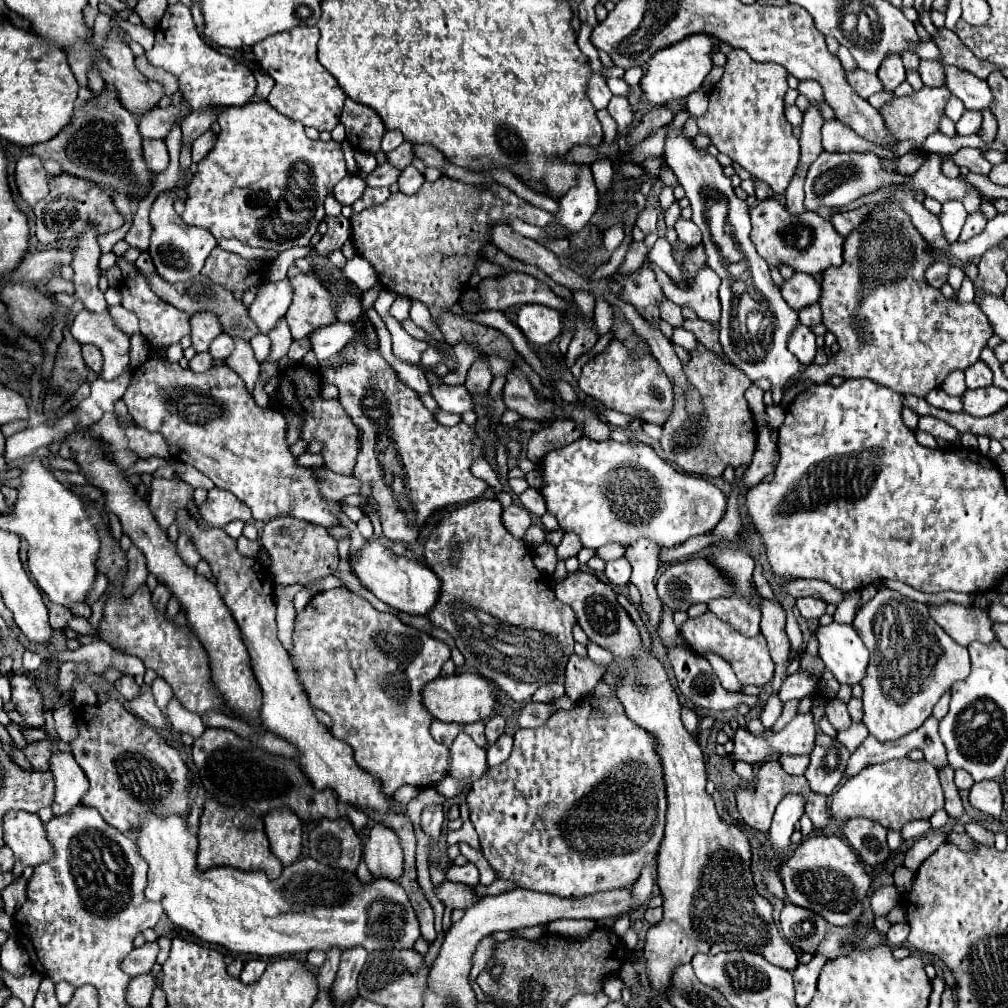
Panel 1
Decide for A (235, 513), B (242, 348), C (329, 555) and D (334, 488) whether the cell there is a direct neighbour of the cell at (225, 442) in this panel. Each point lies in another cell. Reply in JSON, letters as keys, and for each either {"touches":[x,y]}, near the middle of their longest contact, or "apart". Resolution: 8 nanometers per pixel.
{"A":{"touches":[238,499]},"B":{"touches":[238,375]},"C":{"touches":[298,519]},"D":{"touches":[325,496]}}

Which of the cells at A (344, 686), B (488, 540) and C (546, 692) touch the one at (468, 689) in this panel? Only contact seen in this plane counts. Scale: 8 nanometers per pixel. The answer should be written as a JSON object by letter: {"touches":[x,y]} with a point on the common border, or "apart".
{"A":{"touches":[421,697]},"B":{"touches":[485,678]},"C":"apart"}

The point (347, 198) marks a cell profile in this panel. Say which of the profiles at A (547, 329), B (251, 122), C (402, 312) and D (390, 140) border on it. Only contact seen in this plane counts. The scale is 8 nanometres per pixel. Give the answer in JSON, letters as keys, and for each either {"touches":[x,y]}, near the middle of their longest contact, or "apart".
{"A":"apart","B":{"touches":[338,181]},"C":"apart","D":"apart"}

